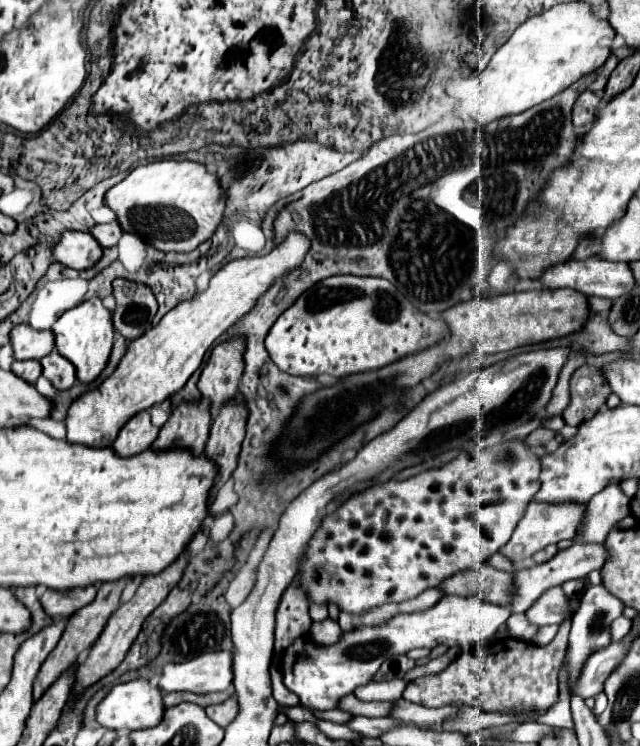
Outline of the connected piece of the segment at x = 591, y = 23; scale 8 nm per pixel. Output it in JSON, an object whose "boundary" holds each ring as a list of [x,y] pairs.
{"boundary":[[[571,2],[569,4],[557,4],[557,6],[553,6],[541,14],[535,14],[527,22],[523,22],[513,32],[513,36],[493,54],[489,66],[483,72],[475,70],[469,78],[455,80],[449,84],[447,92],[457,98],[455,112],[461,118],[473,118],[479,124],[489,124],[489,122],[499,120],[503,116],[519,114],[521,110],[537,106],[537,104],[553,98],[561,90],[569,88],[581,76],[601,68],[611,54],[611,38],[613,36],[615,36],[615,32],[611,30],[611,24],[603,18],[597,18],[593,12],[593,6],[585,4],[585,2],[581,2],[581,4],[571,4]]]}

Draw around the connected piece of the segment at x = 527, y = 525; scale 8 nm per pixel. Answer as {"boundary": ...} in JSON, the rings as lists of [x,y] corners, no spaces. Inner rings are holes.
{"boundary":[[[531,502],[525,516],[519,520],[511,540],[501,548],[501,554],[507,556],[511,562],[521,564],[523,560],[531,558],[535,552],[543,550],[549,544],[557,544],[559,540],[575,540],[579,534],[579,526],[583,524],[583,516],[585,516],[587,506],[573,506],[573,502],[565,502],[565,506],[557,504],[557,506],[549,506],[545,502]]]}

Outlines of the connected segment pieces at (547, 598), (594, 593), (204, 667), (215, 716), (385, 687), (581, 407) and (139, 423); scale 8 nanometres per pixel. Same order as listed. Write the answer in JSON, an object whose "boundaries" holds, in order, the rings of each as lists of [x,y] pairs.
{"boundaries":[[[[553,586],[553,590],[545,590],[545,594],[541,594],[541,598],[525,614],[529,622],[537,626],[560,625],[571,618],[569,598],[561,586]]],[[[589,586],[585,590],[585,594],[581,596],[579,608],[573,614],[571,620],[571,634],[569,634],[569,650],[567,650],[567,660],[569,660],[569,670],[571,670],[571,678],[569,678],[569,686],[573,688],[573,682],[577,680],[583,662],[589,658],[589,654],[593,654],[595,650],[611,644],[611,636],[609,636],[609,626],[611,622],[621,616],[623,612],[623,602],[619,598],[615,598],[613,594],[609,594],[603,586]]],[[[207,652],[181,664],[167,664],[159,680],[163,692],[189,690],[195,694],[231,690],[233,686],[233,652]]],[[[233,692],[231,698],[227,698],[225,702],[221,702],[221,704],[213,704],[213,706],[207,706],[205,712],[207,712],[207,716],[209,716],[213,722],[217,722],[219,726],[225,728],[225,726],[231,724],[233,718],[237,716],[237,696],[235,696],[235,692]]],[[[387,680],[387,682],[369,682],[365,686],[359,686],[353,694],[363,700],[363,702],[373,702],[373,700],[401,700],[403,690],[407,682],[405,680]]],[[[585,364],[575,370],[571,378],[571,404],[563,412],[563,420],[569,426],[579,426],[581,422],[589,420],[611,396],[609,384],[601,370]]],[[[149,412],[135,414],[119,432],[117,440],[113,442],[113,450],[119,456],[135,456],[151,448],[159,434],[159,428],[151,422]]]]}

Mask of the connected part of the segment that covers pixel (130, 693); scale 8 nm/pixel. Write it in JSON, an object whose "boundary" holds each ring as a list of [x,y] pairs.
{"boundary":[[[143,678],[117,684],[97,706],[97,722],[111,730],[125,730],[125,728],[141,730],[141,728],[157,726],[157,722],[161,722],[161,714],[165,714],[165,706],[161,706],[161,698],[163,692]]]}

